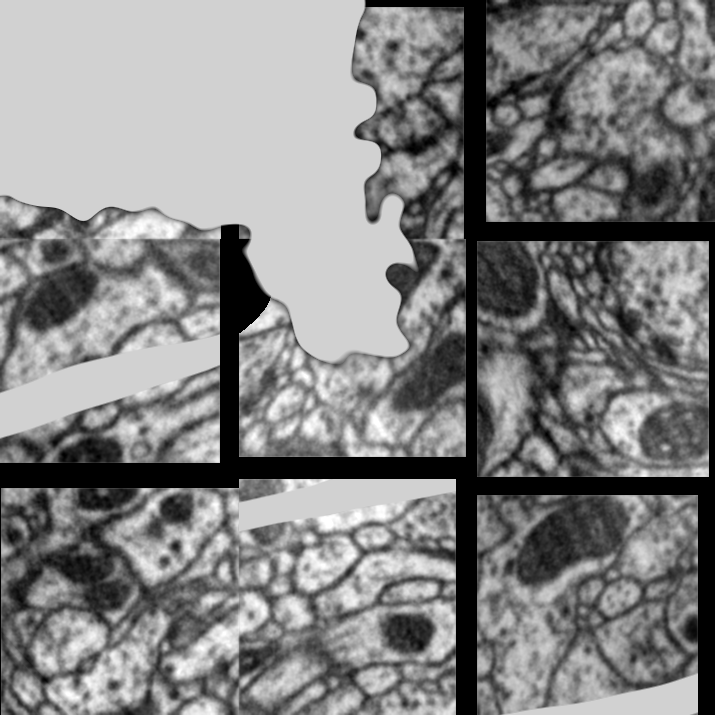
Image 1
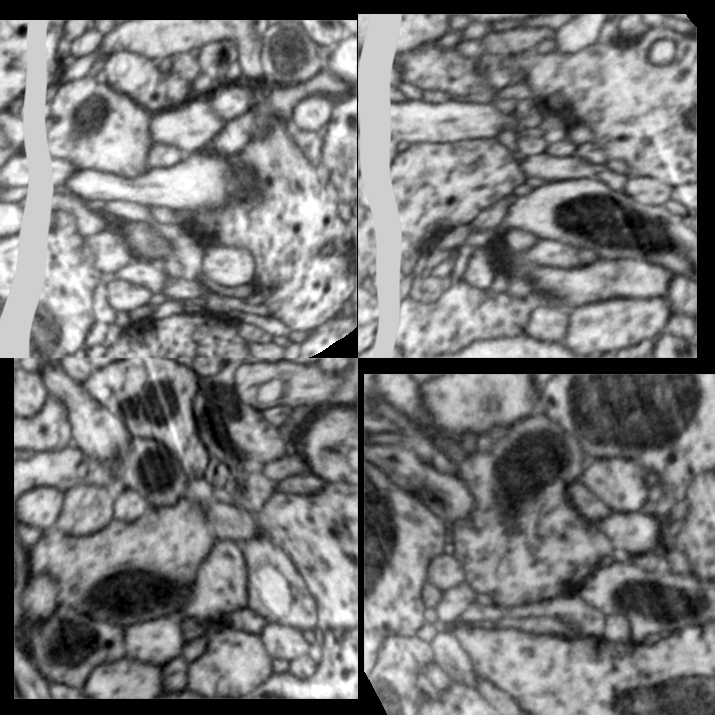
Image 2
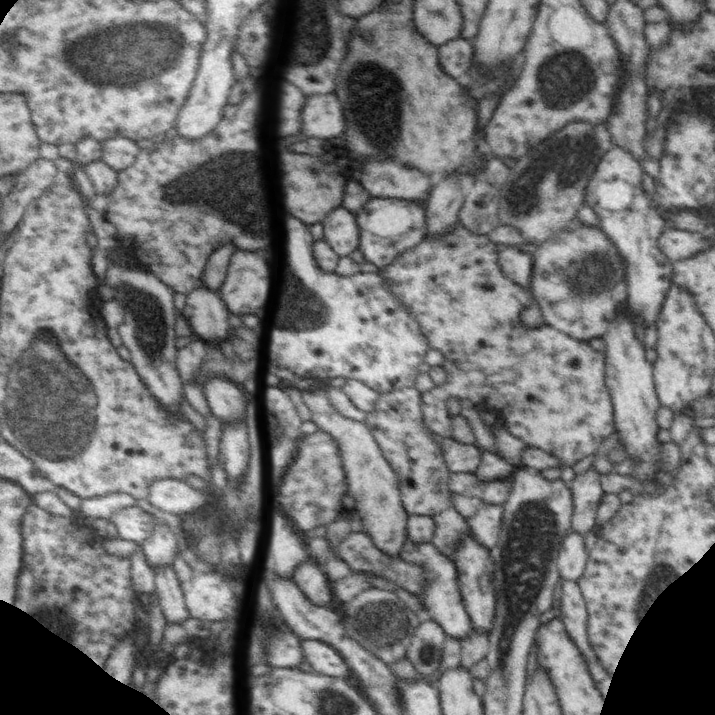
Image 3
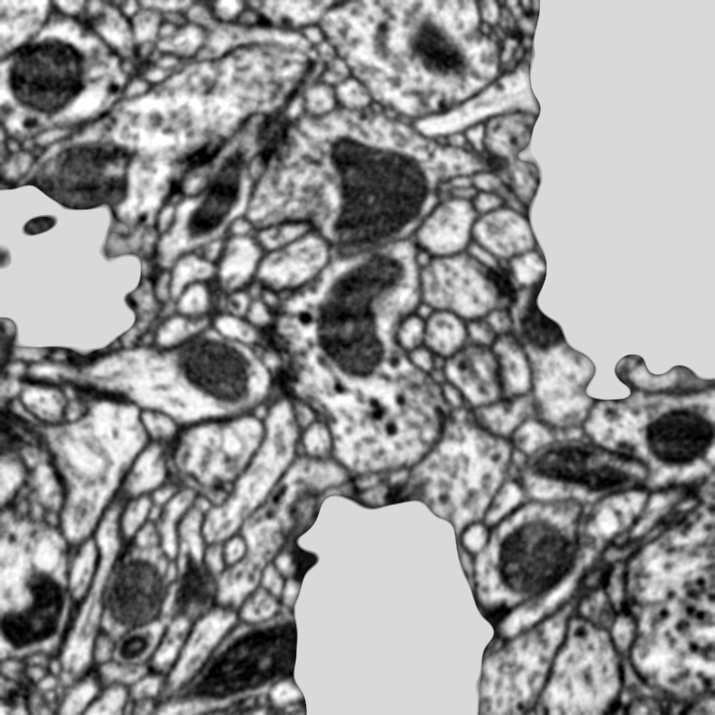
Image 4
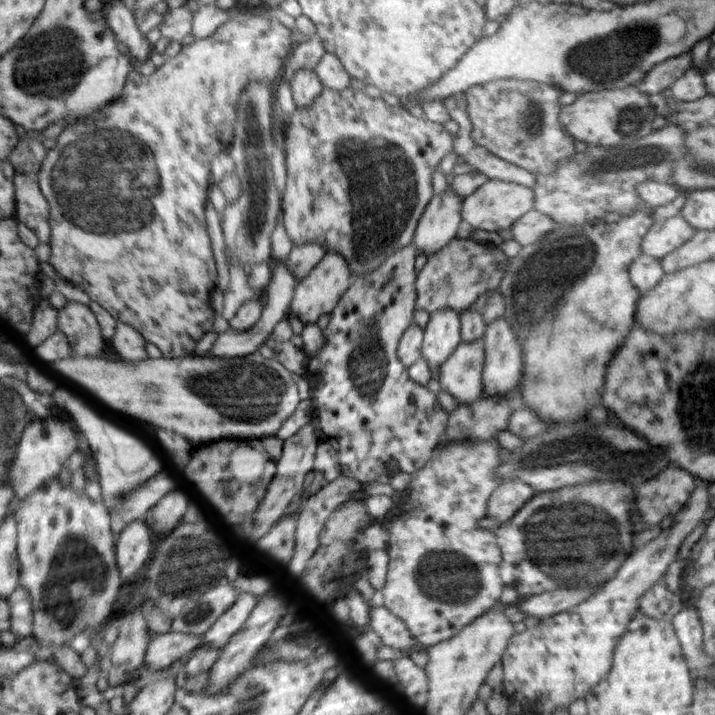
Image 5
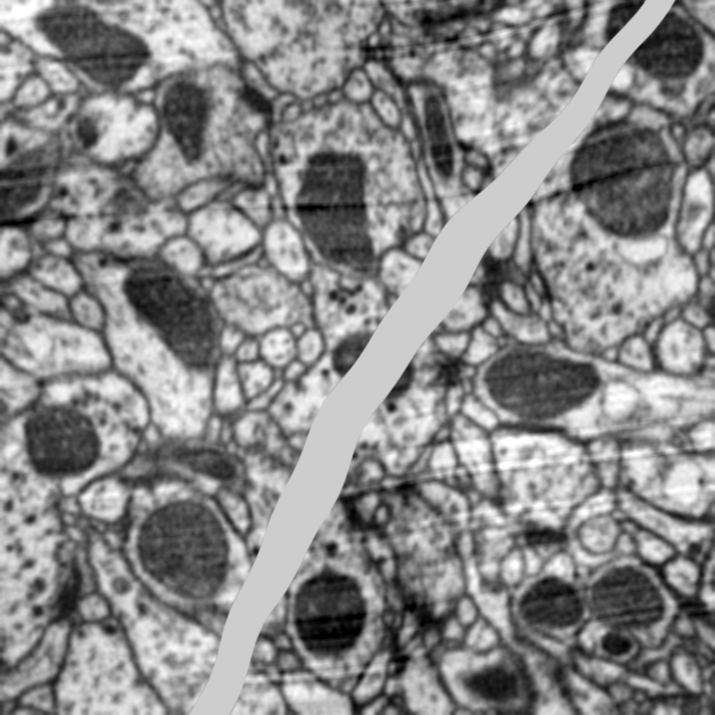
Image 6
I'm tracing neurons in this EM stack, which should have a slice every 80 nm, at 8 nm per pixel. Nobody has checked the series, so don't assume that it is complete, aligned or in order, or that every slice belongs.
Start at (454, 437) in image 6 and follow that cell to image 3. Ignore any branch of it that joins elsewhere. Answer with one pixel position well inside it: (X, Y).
(374, 483)

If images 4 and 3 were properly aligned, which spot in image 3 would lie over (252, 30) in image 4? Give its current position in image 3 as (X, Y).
(13, 194)

